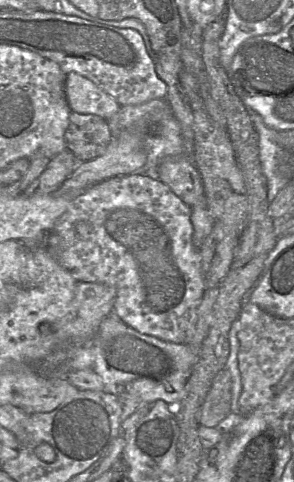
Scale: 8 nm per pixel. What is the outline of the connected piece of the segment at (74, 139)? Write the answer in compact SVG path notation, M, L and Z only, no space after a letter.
M71 111L64 138L78 161L90 161L106 152L112 132L102 117Z

